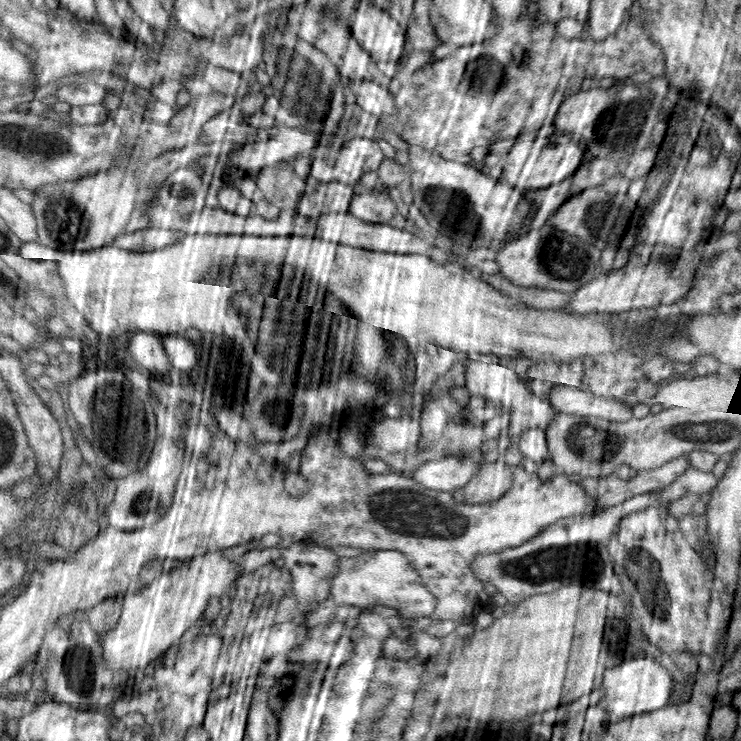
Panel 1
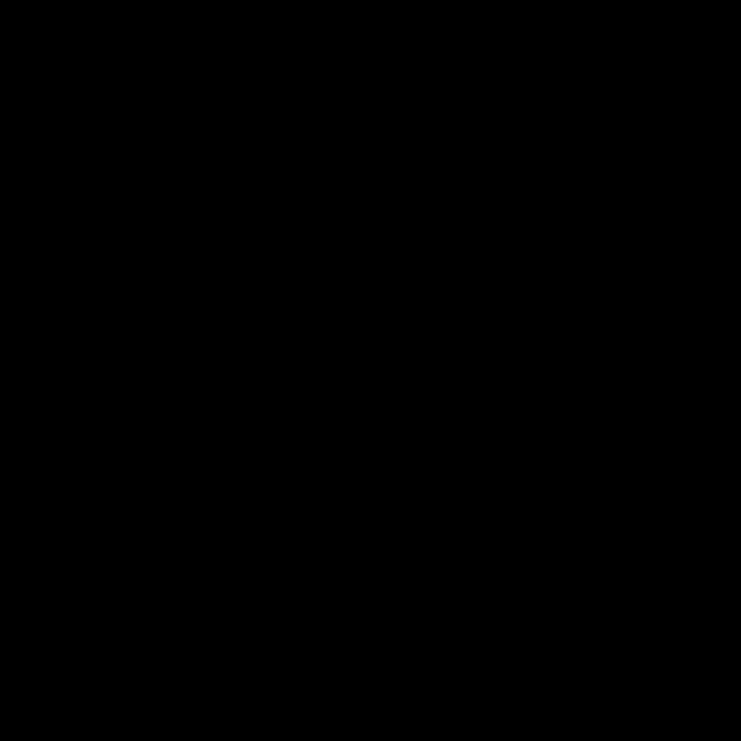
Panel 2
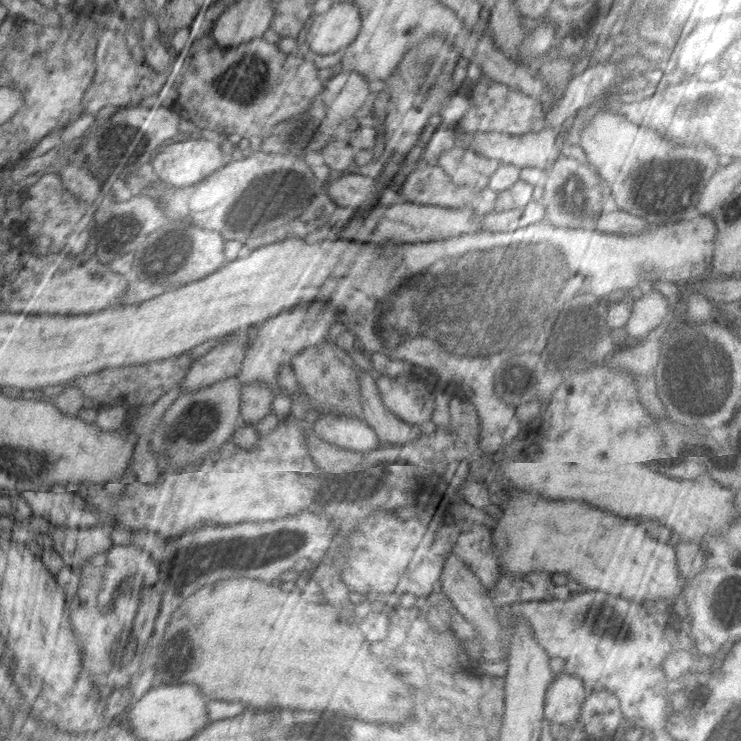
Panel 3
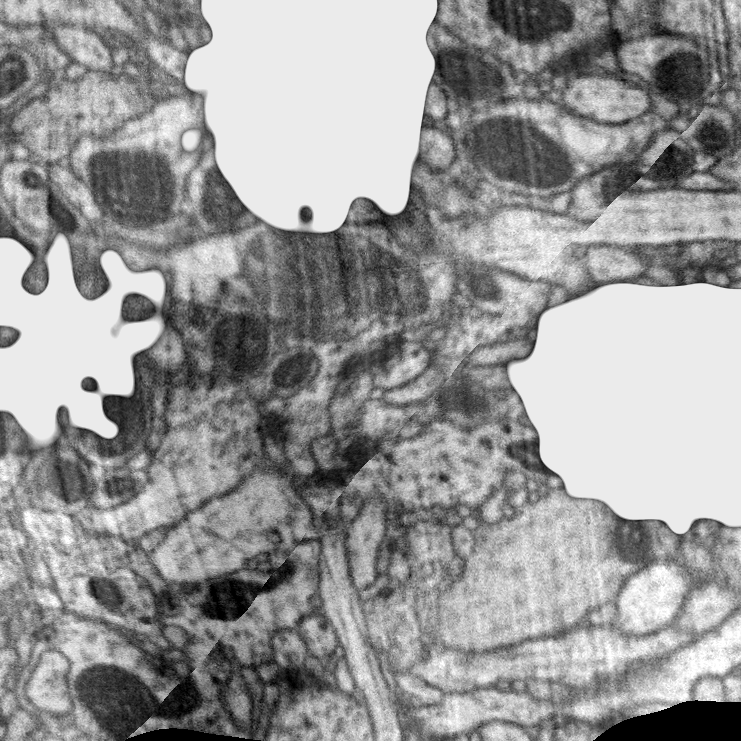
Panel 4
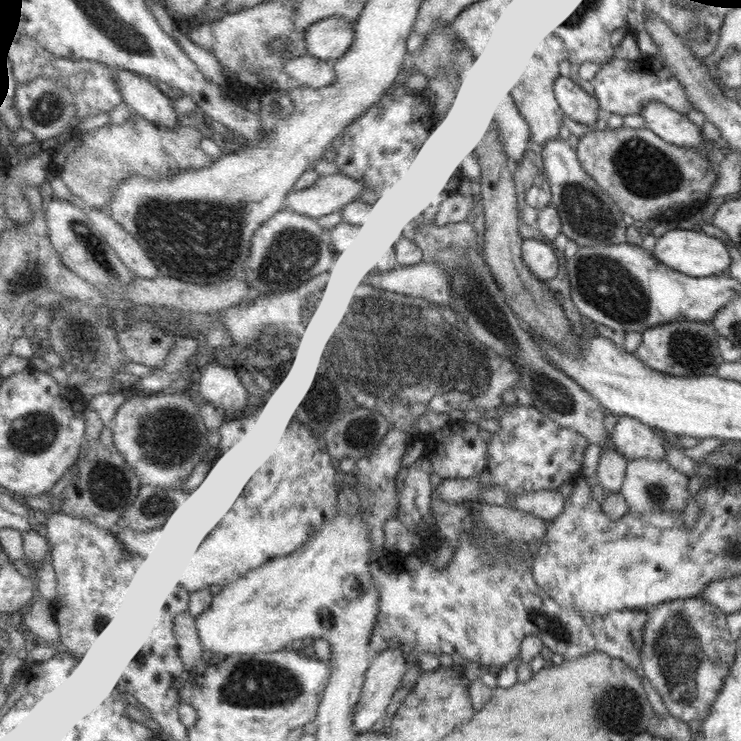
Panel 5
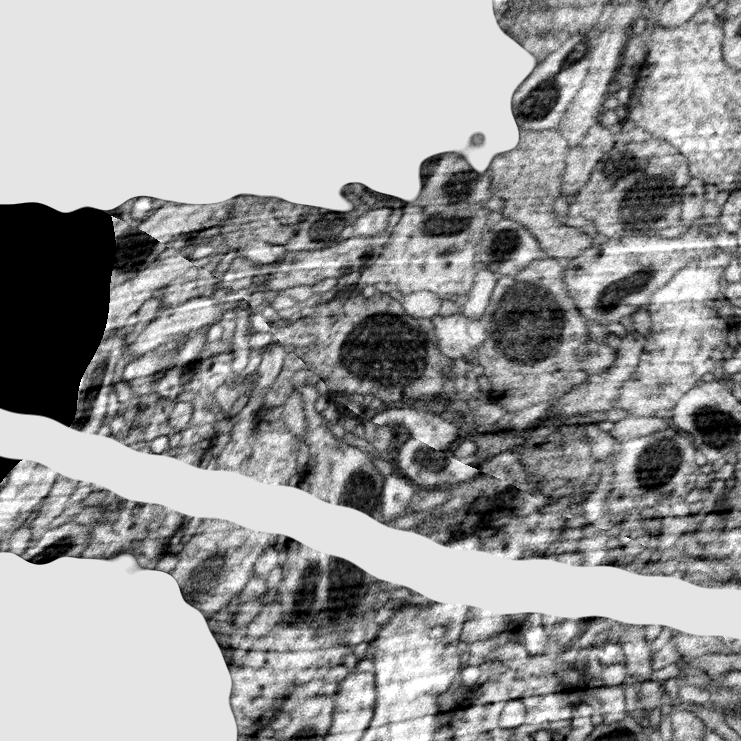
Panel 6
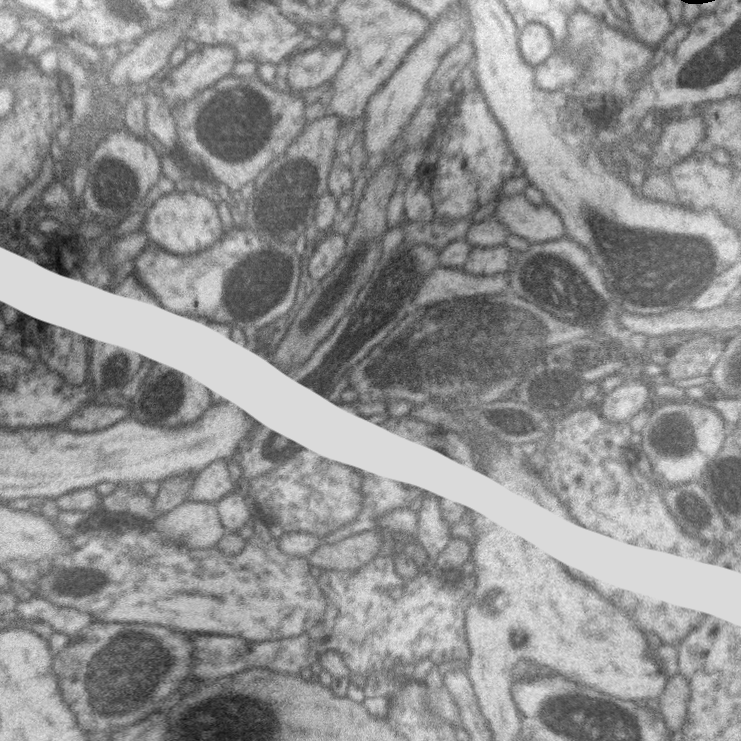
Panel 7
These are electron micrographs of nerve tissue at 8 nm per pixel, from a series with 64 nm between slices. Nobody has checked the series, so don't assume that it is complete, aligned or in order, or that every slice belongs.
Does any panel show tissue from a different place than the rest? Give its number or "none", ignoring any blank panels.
6

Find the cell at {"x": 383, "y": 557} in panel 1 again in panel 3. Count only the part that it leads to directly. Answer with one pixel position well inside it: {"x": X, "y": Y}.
{"x": 390, "y": 554}

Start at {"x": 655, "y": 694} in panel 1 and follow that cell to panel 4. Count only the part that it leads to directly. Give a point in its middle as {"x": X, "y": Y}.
{"x": 650, "y": 600}

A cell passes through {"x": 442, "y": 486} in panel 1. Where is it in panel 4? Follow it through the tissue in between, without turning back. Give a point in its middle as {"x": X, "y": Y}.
{"x": 495, "y": 354}

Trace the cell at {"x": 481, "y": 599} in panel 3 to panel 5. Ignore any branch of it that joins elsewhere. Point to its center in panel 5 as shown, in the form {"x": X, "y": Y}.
{"x": 388, "y": 668}

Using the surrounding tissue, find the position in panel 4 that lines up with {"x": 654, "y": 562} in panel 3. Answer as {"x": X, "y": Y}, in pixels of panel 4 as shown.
{"x": 166, "y": 559}

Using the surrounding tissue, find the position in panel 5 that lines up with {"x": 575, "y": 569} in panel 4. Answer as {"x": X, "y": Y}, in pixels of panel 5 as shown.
{"x": 575, "y": 735}

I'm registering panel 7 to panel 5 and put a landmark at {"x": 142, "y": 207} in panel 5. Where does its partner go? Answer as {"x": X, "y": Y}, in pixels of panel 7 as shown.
{"x": 704, "y": 248}

